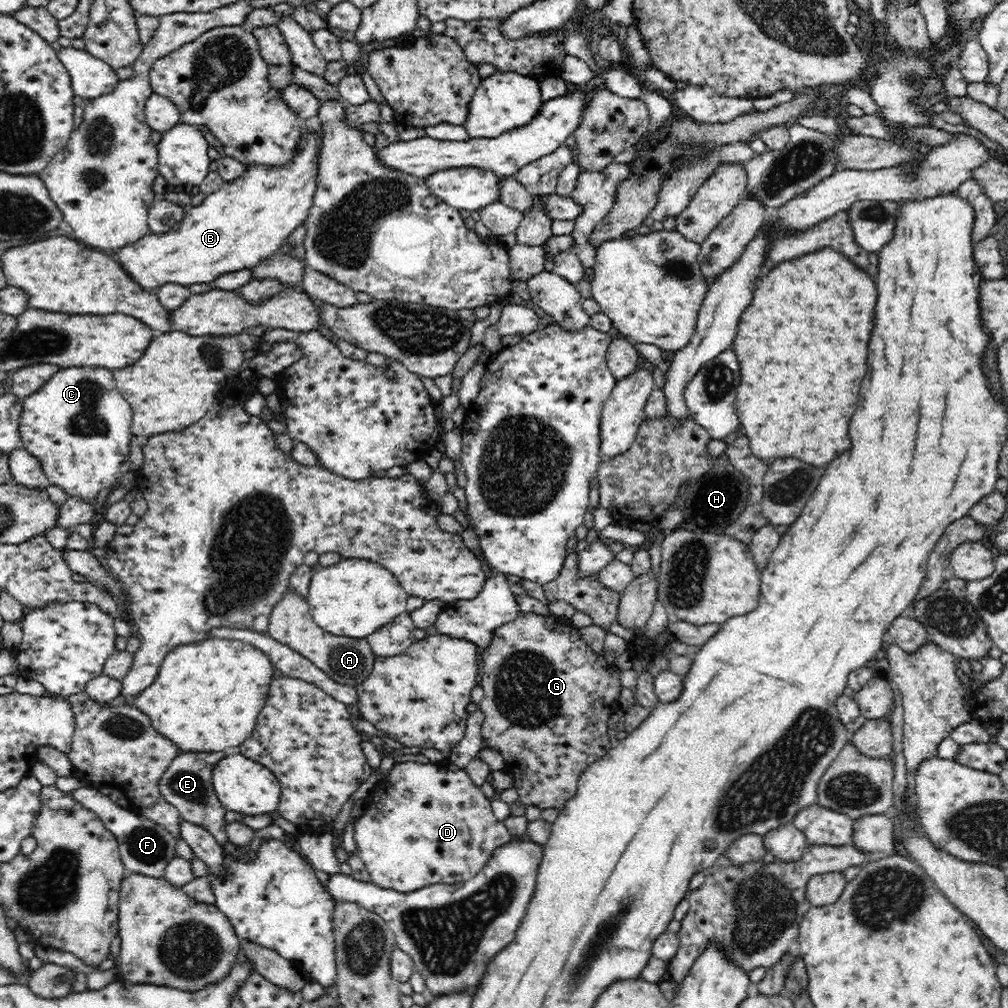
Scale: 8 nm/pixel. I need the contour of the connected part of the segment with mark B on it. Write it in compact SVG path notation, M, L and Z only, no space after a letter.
M310 122L309 125L308 132L300 140L300 152L296 152L296 156L286 166L248 165L242 176L225 182L216 192L207 195L199 206L193 206L184 215L176 232L151 233L118 250L118 263L140 288L146 292L155 292L164 284L178 284L188 288L194 284L212 284L213 280L227 272L253 270L259 263L283 251L290 234L298 225L305 224L317 190L320 144L314 131L316 123Z

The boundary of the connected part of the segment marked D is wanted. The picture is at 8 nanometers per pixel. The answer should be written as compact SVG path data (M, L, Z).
M449 761L420 764L420 762L398 762L394 764L390 773L376 786L376 790L386 791L386 796L370 796L367 807L353 826L354 841L357 846L360 860L366 865L367 871L372 877L372 882L396 892L414 892L420 888L432 884L456 884L463 883L476 876L481 868L489 861L492 851L512 841L512 834L506 829L503 821L499 821L491 809L491 799L488 799L480 787L474 783L464 769L455 766Z

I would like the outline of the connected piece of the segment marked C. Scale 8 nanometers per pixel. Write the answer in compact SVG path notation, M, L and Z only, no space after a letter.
M72 367L56 372L40 390L22 399L20 446L36 456L49 484L59 486L69 496L93 503L102 488L112 485L130 471L128 453L133 432L133 410L114 384L113 372L100 367Z

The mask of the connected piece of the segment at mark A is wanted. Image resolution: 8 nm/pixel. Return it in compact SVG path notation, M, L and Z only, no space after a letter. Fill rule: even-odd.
M289 589L282 596L281 602L273 608L267 631L274 640L310 659L310 662L328 674L334 682L356 687L362 684L372 672L376 655L367 639L334 636L324 631L314 622L307 599Z

